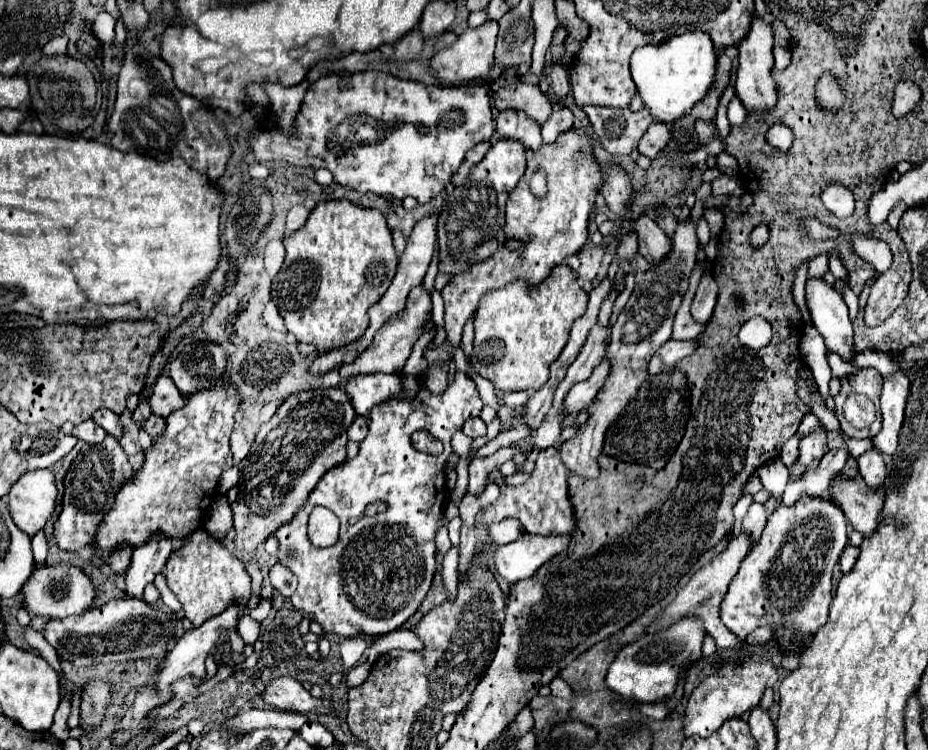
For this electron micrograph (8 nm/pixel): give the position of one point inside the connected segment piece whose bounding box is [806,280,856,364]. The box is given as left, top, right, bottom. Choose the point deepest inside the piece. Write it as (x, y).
(829, 313)

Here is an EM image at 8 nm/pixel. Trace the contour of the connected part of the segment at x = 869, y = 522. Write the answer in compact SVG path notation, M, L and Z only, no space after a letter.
M836 474L834 484L830 486L830 496L844 510L850 526L856 532L868 536L876 530L884 504L882 488L878 492L872 492L860 476L842 478Z

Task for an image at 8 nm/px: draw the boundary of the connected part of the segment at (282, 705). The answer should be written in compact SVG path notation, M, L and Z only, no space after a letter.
M290 676L272 678L260 696L268 706L272 706L274 710L282 710L282 712L300 712L300 714L306 714L306 712L328 714L328 712L332 712L330 700L312 698L310 692L304 690L304 686Z

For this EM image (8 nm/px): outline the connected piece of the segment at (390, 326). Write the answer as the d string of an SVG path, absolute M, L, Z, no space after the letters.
M420 284L416 286L410 296L408 296L408 304L404 308L404 312L400 314L394 314L384 330L376 332L376 338L372 342L372 346L362 352L352 364L346 364L340 368L340 374L342 374L342 380L348 380L350 376L356 376L356 374L372 374L372 372L388 372L388 374L398 374L402 372L404 368L404 362L408 360L410 352L412 352L412 346L414 342L420 338L422 334L422 328L424 324L430 320L432 316L432 298L430 298L430 292Z

